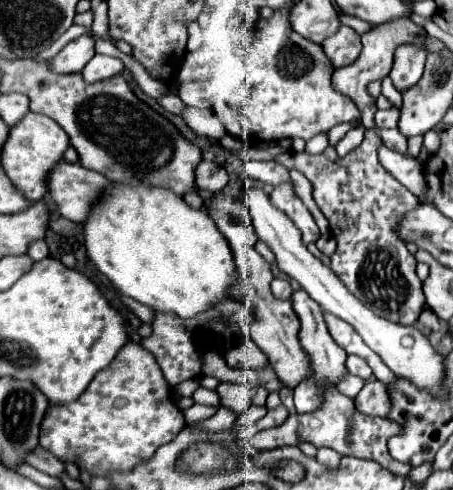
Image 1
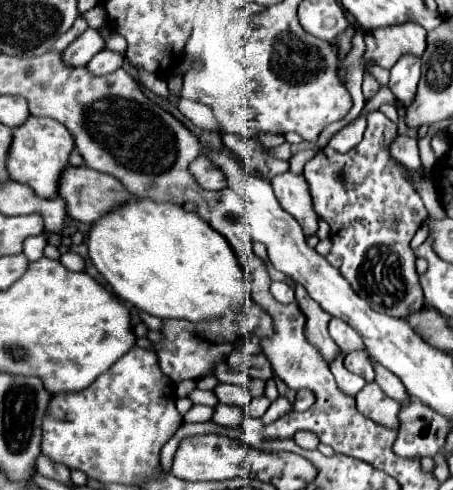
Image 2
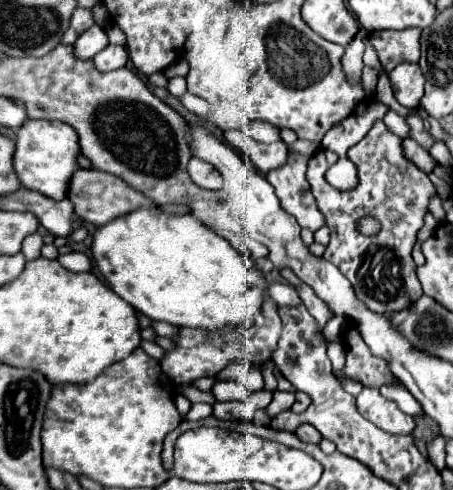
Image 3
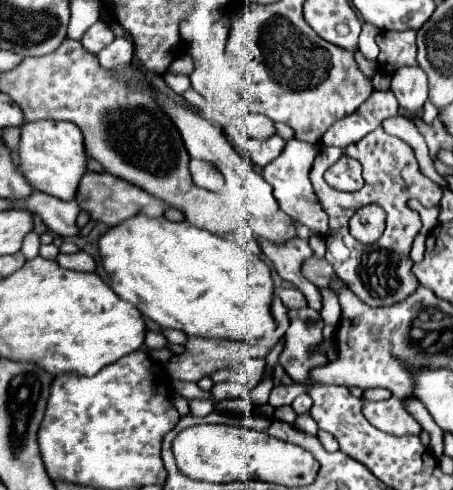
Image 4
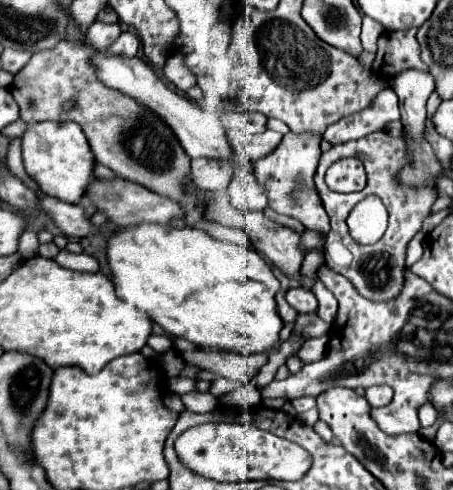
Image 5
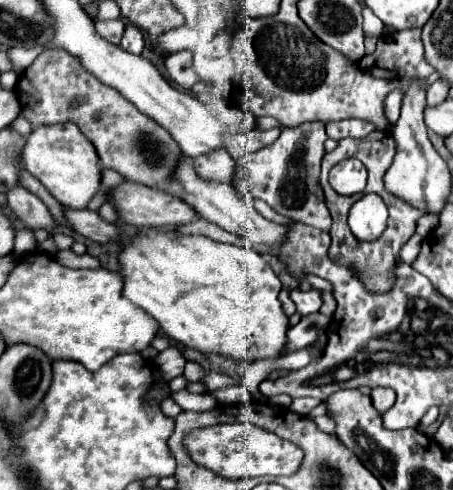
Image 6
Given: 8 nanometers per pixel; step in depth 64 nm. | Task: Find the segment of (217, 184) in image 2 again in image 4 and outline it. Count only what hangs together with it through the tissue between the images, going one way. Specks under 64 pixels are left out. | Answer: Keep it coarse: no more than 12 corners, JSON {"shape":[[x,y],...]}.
{"shape":[[190,160],[196,186],[212,192],[224,188],[222,172],[206,160]]}

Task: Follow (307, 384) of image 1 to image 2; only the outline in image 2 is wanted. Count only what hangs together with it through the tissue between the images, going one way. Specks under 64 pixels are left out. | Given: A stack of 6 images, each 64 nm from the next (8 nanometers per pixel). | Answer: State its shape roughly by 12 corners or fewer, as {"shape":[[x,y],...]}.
{"shape":[[298,390],[294,410],[304,412],[314,404],[308,390]]}

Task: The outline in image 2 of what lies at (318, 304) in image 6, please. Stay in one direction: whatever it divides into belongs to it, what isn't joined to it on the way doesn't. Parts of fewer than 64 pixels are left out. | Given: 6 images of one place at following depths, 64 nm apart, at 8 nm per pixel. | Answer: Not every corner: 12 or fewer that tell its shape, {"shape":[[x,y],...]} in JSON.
{"shape":[[272,282],[270,294],[282,304],[296,302],[292,286]]}

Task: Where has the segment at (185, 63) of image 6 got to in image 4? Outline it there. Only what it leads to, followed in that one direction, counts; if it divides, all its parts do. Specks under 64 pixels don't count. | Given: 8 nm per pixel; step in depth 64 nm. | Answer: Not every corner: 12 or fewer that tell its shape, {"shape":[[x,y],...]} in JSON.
{"shape":[[164,72],[164,80],[176,94],[190,88],[190,78]]}

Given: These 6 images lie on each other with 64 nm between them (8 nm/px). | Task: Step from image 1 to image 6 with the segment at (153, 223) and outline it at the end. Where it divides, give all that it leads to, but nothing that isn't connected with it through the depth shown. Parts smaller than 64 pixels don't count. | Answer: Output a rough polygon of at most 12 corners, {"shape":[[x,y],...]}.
{"shape":[[144,230],[124,296],[170,340],[278,358],[290,318],[252,248]]}

